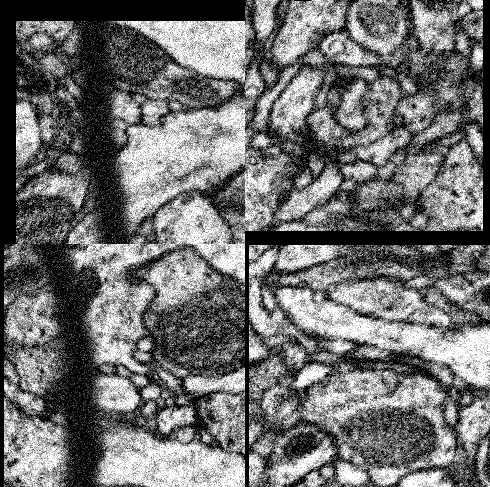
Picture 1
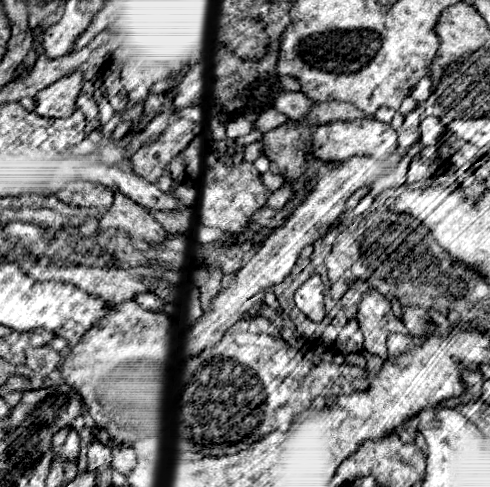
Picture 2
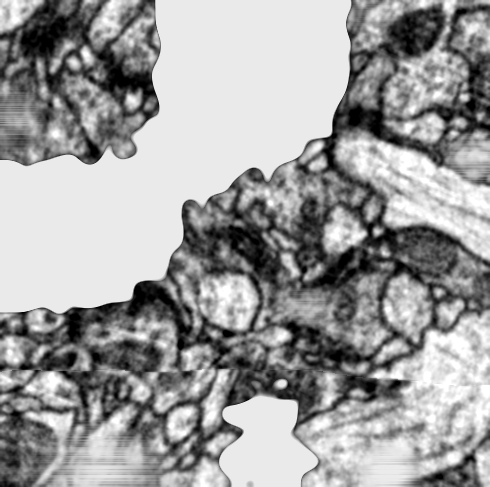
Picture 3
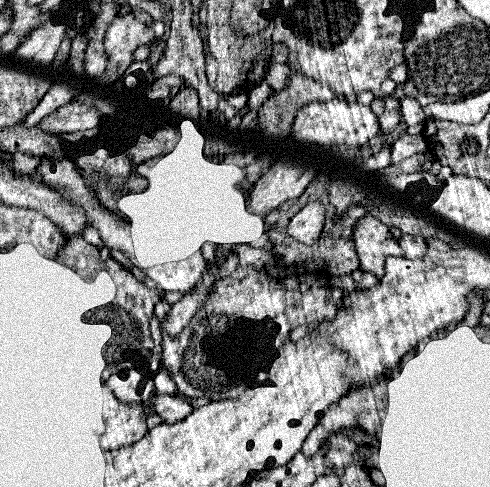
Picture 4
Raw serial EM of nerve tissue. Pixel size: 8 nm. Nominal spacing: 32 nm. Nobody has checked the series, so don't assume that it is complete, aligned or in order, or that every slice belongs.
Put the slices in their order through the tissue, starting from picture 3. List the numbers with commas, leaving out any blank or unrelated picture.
3, 1, 4, 2

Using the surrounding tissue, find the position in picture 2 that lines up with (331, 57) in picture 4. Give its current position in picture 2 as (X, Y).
(354, 81)

